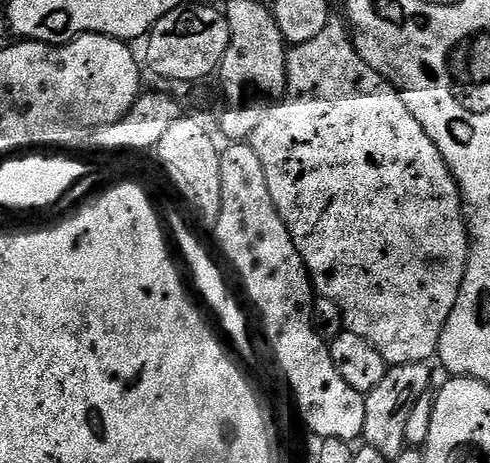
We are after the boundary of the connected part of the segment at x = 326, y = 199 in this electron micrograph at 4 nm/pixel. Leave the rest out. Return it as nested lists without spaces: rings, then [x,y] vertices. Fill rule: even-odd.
[[[330,20],[327,24],[327,28],[323,28],[323,32],[319,32],[319,36],[315,36],[315,40],[307,40],[303,44],[293,46],[292,49],[288,51],[284,95],[280,101],[270,106],[269,111],[261,117],[253,133],[251,144],[255,148],[255,153],[259,155],[259,161],[263,164],[263,176],[267,176],[267,189],[271,192],[271,200],[275,204],[275,208],[279,212],[283,224],[287,224],[287,232],[291,232],[291,240],[295,240],[295,248],[299,248],[299,256],[303,256],[305,267],[309,269],[309,280],[313,284],[314,291],[322,298],[335,300],[335,304],[339,304],[339,308],[343,312],[345,329],[355,332],[355,336],[363,336],[363,340],[375,344],[375,348],[379,348],[379,356],[383,356],[383,360],[388,362],[390,366],[415,364],[416,362],[428,363],[430,361],[429,357],[432,359],[434,355],[436,355],[439,336],[447,324],[447,316],[451,316],[451,308],[455,308],[455,304],[459,300],[459,288],[463,284],[463,276],[467,272],[467,260],[469,259],[469,227],[465,220],[461,192],[457,189],[457,181],[453,179],[453,173],[450,172],[449,165],[439,152],[439,148],[435,146],[431,140],[431,136],[427,136],[423,124],[419,124],[419,120],[415,120],[415,116],[411,116],[407,104],[403,104],[400,92],[398,92],[384,76],[379,72],[375,72],[375,68],[371,68],[365,63],[363,56],[359,56],[359,52],[353,47],[350,31],[346,29],[342,23],[341,26],[337,23],[337,20]]]

